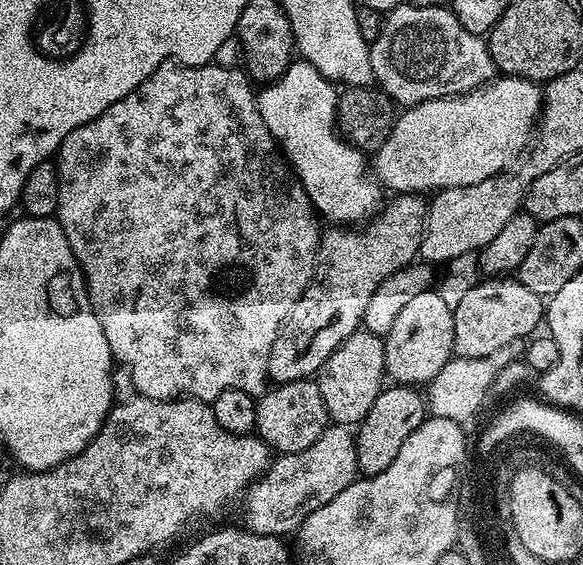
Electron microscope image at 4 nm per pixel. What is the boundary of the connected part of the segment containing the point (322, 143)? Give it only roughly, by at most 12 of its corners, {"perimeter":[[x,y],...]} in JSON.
{"perimeter":[[294,61],[256,104],[317,216],[360,225],[382,187],[336,122],[337,88]]}

